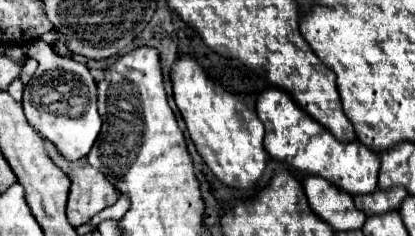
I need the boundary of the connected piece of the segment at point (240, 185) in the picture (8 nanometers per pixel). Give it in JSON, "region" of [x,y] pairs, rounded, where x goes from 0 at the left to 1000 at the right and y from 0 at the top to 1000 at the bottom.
{"region":[[[439,237],[419,263],[414,364],[424,449],[448,517],[458,585],[516,746],[554,797],[602,805],[641,712],[636,534],[627,500],[564,398],[535,381],[535,364],[506,339],[458,237]]]}

